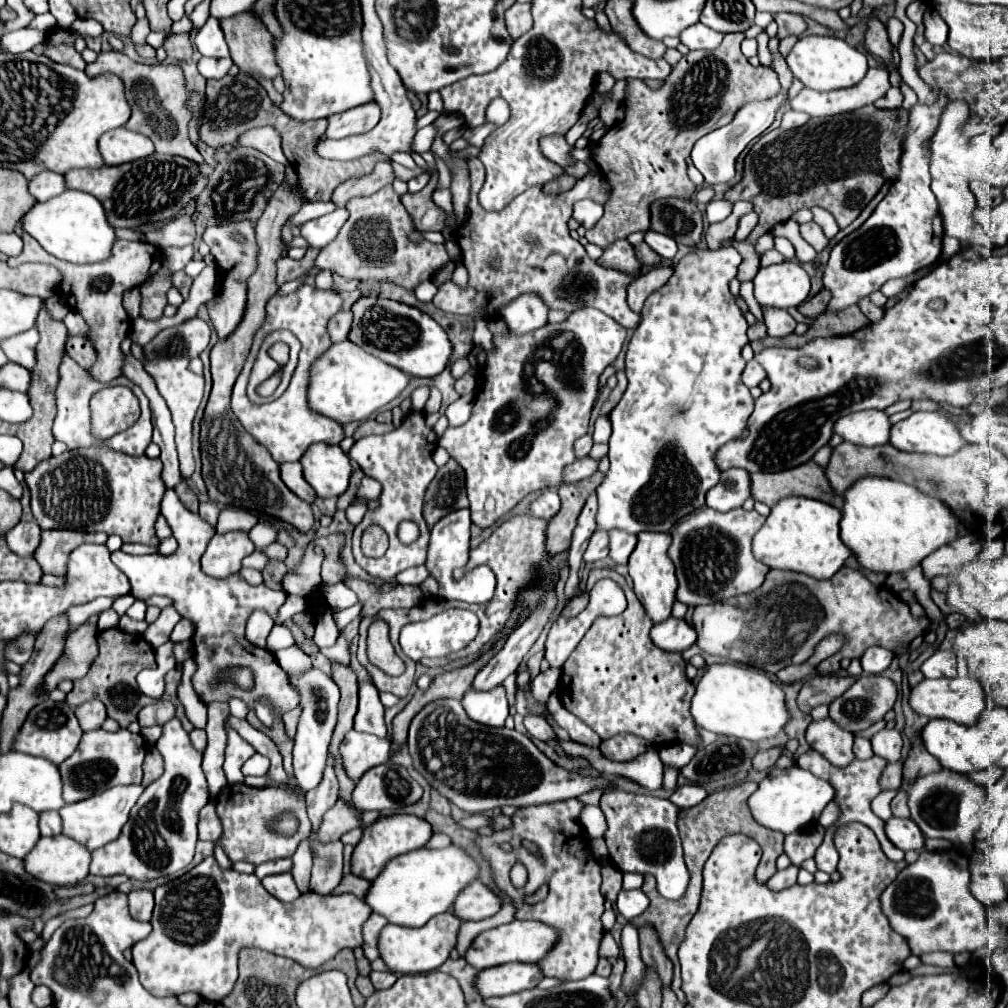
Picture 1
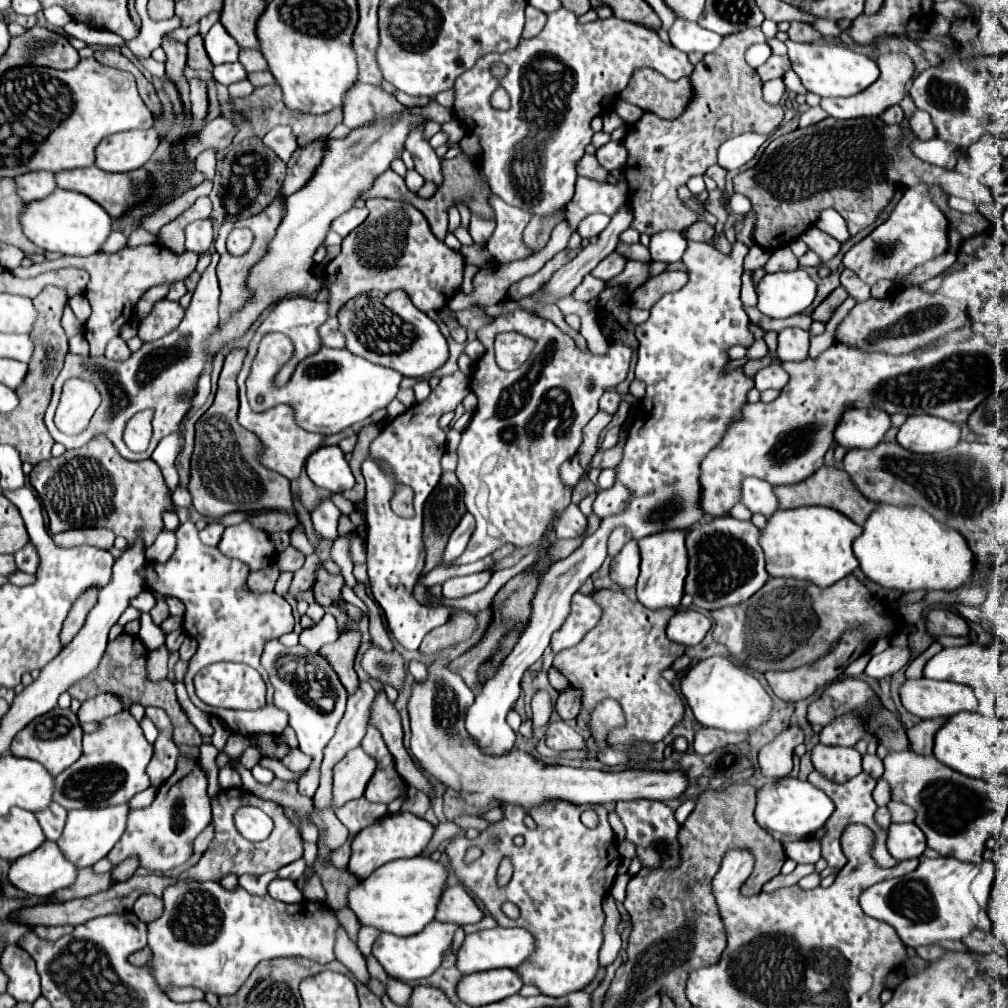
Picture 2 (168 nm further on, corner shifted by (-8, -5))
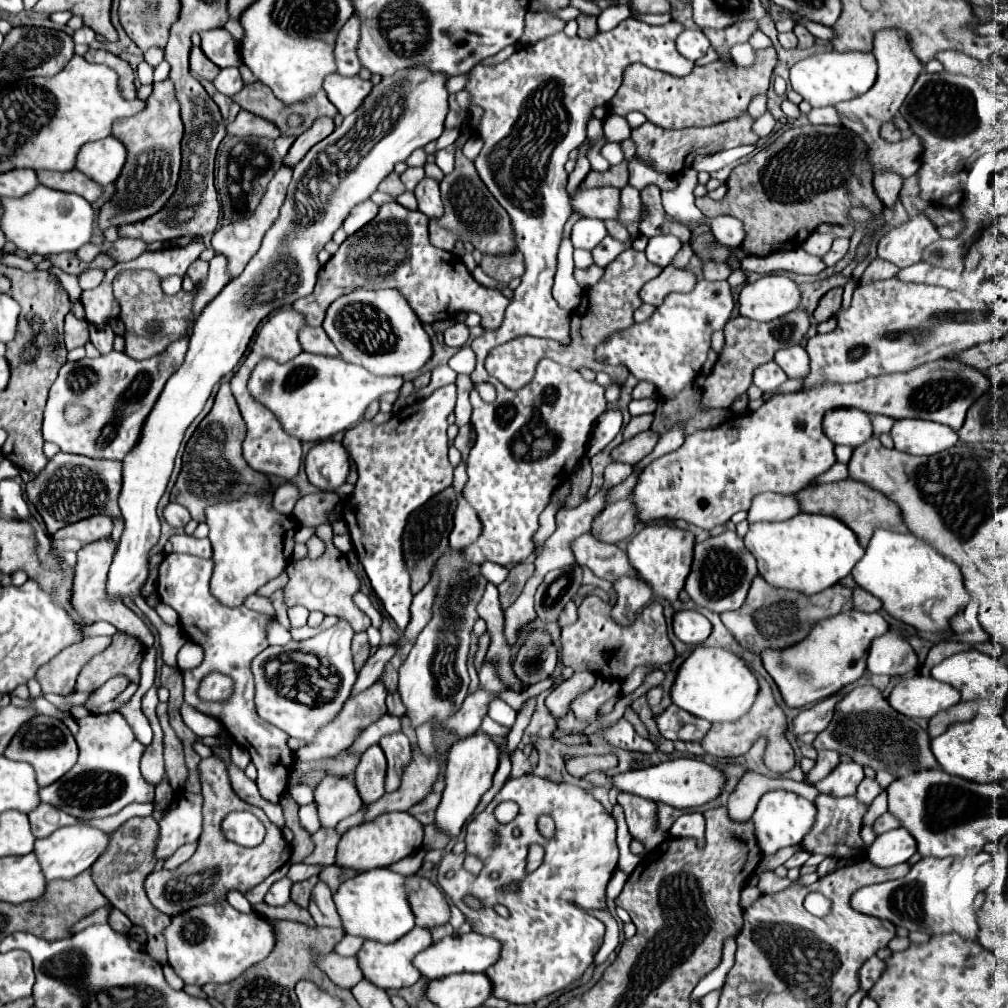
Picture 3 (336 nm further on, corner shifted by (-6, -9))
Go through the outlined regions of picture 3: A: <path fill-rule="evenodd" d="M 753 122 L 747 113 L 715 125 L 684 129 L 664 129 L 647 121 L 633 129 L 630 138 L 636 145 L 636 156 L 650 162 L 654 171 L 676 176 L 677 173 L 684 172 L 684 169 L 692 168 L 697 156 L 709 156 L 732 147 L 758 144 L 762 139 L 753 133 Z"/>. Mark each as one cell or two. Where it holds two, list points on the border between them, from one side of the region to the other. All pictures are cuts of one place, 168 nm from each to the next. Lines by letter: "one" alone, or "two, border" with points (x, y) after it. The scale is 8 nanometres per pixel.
A: one

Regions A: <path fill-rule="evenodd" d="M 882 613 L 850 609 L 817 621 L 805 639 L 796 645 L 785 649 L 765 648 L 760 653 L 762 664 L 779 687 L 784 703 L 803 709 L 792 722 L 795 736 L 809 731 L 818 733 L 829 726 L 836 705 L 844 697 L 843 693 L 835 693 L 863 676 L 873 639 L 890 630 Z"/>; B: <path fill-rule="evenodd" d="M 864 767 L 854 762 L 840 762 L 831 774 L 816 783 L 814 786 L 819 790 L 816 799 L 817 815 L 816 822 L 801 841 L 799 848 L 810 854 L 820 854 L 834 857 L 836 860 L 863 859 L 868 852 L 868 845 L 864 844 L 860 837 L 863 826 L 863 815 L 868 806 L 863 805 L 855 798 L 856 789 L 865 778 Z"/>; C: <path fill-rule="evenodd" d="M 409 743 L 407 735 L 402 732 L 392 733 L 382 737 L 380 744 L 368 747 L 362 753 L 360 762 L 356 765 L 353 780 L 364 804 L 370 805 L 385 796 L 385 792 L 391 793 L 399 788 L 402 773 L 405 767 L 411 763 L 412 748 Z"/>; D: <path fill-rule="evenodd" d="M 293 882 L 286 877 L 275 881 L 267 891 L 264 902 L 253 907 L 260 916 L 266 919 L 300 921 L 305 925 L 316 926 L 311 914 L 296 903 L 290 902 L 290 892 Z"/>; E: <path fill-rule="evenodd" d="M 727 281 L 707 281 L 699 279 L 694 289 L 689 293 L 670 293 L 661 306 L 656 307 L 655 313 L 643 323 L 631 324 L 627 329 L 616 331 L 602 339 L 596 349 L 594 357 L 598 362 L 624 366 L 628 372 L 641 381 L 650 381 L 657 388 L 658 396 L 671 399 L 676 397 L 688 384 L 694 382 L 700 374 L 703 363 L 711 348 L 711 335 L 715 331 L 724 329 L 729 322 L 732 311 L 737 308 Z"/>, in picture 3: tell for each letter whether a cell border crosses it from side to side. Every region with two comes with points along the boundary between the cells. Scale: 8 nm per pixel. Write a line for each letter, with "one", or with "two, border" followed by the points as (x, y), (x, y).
A: two, border (835, 695), (832, 694), (822, 698), (803, 709)
B: two, border (819, 794), (823, 792), (836, 797), (853, 796)
C: two, border (380, 744), (387, 764), (383, 782), (385, 791)
D: two, border (264, 902), (270, 905), (283, 905), (290, 902)
E: one

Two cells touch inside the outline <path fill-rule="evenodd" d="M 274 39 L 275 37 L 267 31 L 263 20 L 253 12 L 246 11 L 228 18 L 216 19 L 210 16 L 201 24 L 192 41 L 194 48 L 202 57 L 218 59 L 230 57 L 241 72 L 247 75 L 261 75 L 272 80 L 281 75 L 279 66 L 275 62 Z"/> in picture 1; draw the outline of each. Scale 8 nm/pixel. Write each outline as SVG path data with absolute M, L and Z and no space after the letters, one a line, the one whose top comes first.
M251 11L240 12L235 16L220 18L220 27L230 51L230 58L247 75L261 75L261 77L272 80L280 76L281 71L275 62L274 39L267 31L265 23L259 16Z
M210 16L201 24L200 30L192 38L194 48L202 57L227 58L230 57L229 47L221 30L219 19Z

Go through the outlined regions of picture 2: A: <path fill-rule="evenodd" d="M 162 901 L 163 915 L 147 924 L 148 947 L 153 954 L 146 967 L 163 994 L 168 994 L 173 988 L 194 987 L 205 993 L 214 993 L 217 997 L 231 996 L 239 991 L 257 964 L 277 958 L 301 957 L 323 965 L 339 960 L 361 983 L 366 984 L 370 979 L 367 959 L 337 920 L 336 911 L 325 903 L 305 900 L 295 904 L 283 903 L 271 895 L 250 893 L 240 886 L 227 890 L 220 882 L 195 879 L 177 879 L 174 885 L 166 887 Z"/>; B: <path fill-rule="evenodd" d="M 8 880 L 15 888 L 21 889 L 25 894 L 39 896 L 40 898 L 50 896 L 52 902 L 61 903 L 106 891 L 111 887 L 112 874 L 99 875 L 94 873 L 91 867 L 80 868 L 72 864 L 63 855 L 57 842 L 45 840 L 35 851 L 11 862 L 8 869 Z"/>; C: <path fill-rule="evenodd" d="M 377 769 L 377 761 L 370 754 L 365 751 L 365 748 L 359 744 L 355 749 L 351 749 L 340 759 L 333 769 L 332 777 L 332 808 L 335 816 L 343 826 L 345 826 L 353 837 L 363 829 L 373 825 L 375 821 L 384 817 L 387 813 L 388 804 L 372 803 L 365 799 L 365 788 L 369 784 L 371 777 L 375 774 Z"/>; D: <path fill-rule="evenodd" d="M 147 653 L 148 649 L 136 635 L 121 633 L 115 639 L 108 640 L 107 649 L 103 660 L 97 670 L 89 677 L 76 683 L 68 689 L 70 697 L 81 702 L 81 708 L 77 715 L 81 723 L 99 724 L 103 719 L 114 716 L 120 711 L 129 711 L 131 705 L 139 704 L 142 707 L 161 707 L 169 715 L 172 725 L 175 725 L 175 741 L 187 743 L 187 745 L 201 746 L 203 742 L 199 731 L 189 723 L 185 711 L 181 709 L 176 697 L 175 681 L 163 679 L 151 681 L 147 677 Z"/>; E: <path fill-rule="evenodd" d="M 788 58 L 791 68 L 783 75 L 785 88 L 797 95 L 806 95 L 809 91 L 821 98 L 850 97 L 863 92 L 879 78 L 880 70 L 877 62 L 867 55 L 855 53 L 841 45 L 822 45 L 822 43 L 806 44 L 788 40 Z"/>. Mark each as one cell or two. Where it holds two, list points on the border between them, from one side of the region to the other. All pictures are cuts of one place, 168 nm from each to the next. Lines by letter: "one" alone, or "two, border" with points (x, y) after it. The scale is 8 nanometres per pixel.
A: two, border (342, 927), (337, 931), (335, 937), (334, 954), (336, 959)
B: two, border (80, 868), (75, 880), (71, 884), (60, 888), (51, 897)
C: two, border (363, 796), (351, 799), (333, 809)
D: two, border (81, 704), (97, 693), (108, 692), (121, 702), (123, 709)
E: two, border (791, 68), (799, 80), (808, 91)

